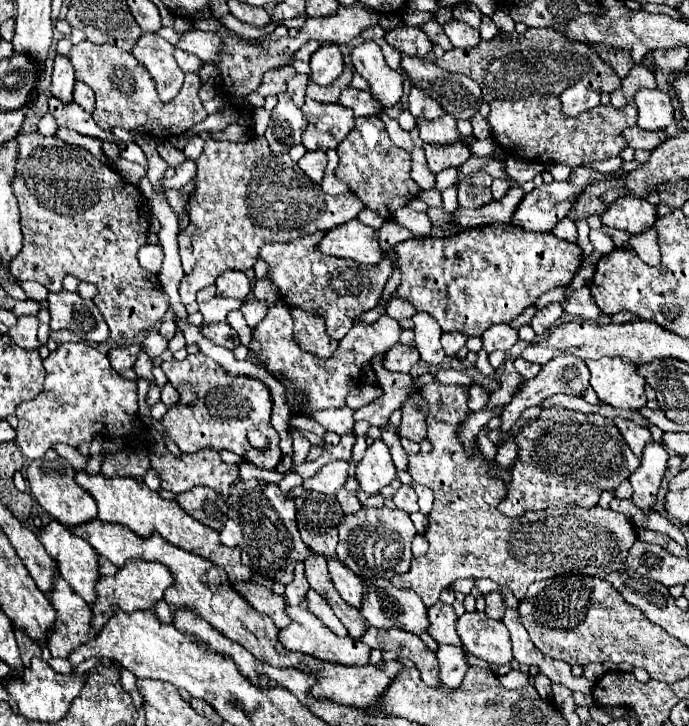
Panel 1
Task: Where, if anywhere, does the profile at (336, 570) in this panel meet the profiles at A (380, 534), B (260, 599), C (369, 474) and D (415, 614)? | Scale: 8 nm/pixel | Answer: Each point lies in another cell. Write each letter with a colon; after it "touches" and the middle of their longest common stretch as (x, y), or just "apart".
A: touches (349, 569)
B: apart
C: apart
D: touches (363, 596)

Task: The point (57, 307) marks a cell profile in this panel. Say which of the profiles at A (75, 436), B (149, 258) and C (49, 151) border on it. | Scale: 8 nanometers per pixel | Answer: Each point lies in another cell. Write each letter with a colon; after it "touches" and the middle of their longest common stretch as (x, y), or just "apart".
A: touches (86, 341)
B: apart
C: touches (103, 318)

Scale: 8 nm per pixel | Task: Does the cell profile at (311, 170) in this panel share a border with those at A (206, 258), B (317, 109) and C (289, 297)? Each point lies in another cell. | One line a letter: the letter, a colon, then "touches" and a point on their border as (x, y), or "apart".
A: touches (307, 175)
B: touches (317, 149)
C: apart

